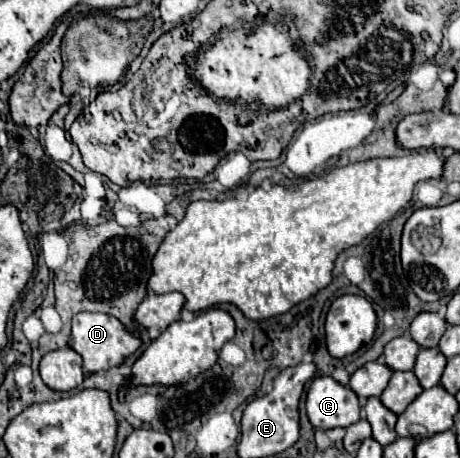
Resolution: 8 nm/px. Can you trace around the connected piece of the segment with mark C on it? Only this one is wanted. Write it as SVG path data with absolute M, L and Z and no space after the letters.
M330 376L316 378L306 394L306 414L314 428L348 428L360 418L358 396Z

